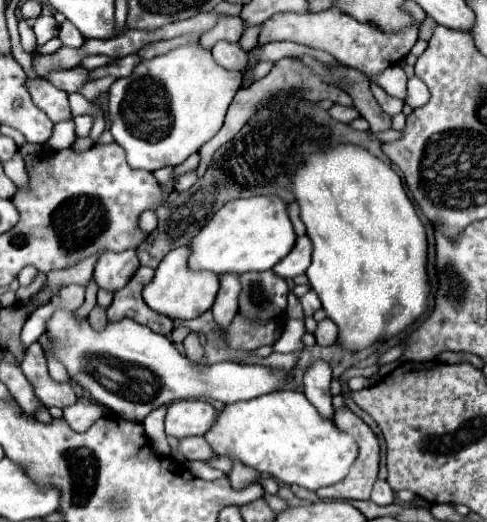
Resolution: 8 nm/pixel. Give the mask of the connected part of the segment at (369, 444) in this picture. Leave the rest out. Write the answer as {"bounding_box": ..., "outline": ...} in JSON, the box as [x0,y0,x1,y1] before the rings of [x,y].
{"bounding_box":[316,408,380,500],"outline":[[[340,408],[340,410],[334,414],[334,424],[336,424],[340,430],[344,430],[344,432],[348,432],[348,434],[352,434],[352,436],[356,438],[360,452],[358,452],[358,458],[356,458],[356,462],[352,464],[348,476],[346,476],[342,482],[338,482],[338,484],[334,484],[334,486],[328,486],[328,488],[320,488],[316,494],[318,494],[320,498],[324,498],[324,500],[370,500],[372,486],[374,486],[374,482],[376,482],[376,478],[378,478],[378,450],[380,450],[380,448],[378,448],[378,440],[376,440],[376,436],[372,434],[372,430],[368,428],[368,424],[366,424],[364,420],[360,420],[360,418],[358,418],[354,412],[350,412],[348,408]]]}

